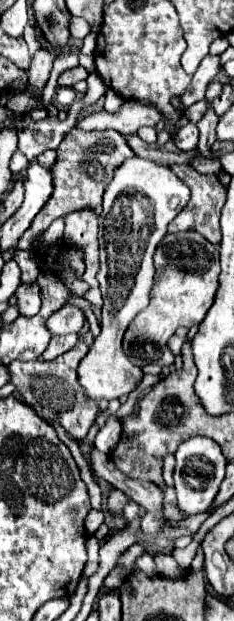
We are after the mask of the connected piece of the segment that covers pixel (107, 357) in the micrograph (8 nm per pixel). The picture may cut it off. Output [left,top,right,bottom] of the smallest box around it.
[77,158,189,402]

